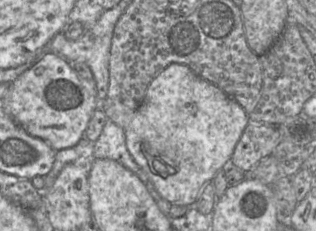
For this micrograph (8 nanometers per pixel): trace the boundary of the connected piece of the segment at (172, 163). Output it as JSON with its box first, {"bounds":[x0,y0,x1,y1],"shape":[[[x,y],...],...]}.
{"bounds":[124,63,249,206],"shape":[[[172,63],[162,70],[149,84],[144,100],[135,112],[131,122],[124,129],[127,150],[139,165],[139,167],[146,173],[154,188],[159,195],[168,201],[171,205],[191,206],[194,204],[202,191],[203,187],[211,182],[219,170],[222,170],[226,162],[231,161],[231,156],[239,141],[244,129],[249,122],[249,116],[242,106],[232,97],[224,93],[217,86],[208,81],[198,77],[189,67],[179,63]]]}

